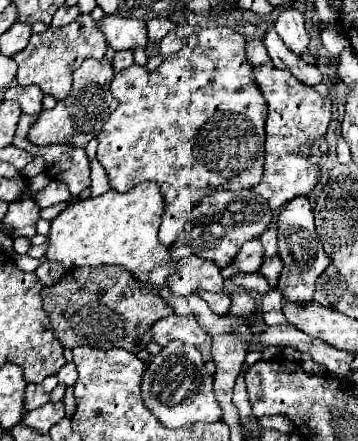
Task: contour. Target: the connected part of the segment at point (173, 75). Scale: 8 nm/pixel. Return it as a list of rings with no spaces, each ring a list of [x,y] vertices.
[[[229,27],[201,29],[189,37],[181,51],[165,57],[155,71],[117,73],[111,83],[113,97],[119,105],[97,135],[97,159],[107,171],[111,187],[117,191],[129,191],[141,181],[157,181],[161,185],[165,213],[159,227],[159,241],[163,245],[171,245],[177,239],[189,213],[205,195],[215,191],[251,189],[263,177],[267,101],[253,79],[245,43],[245,35]]]

